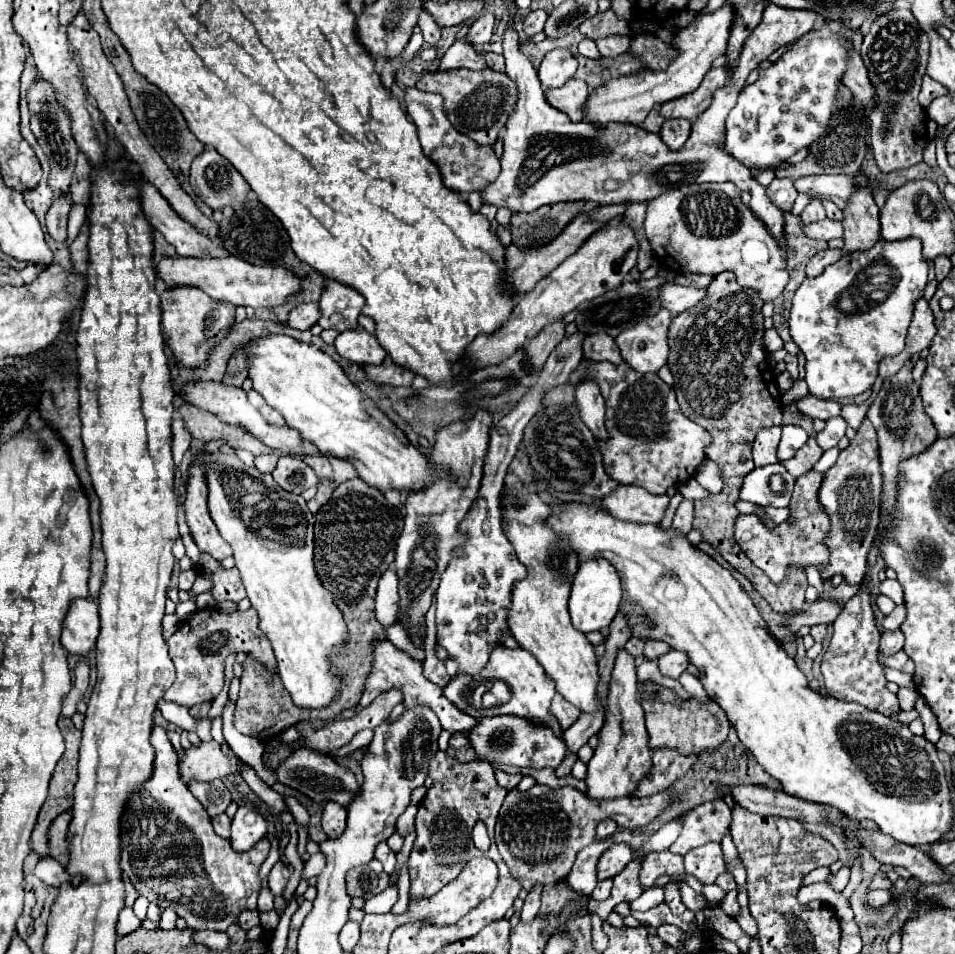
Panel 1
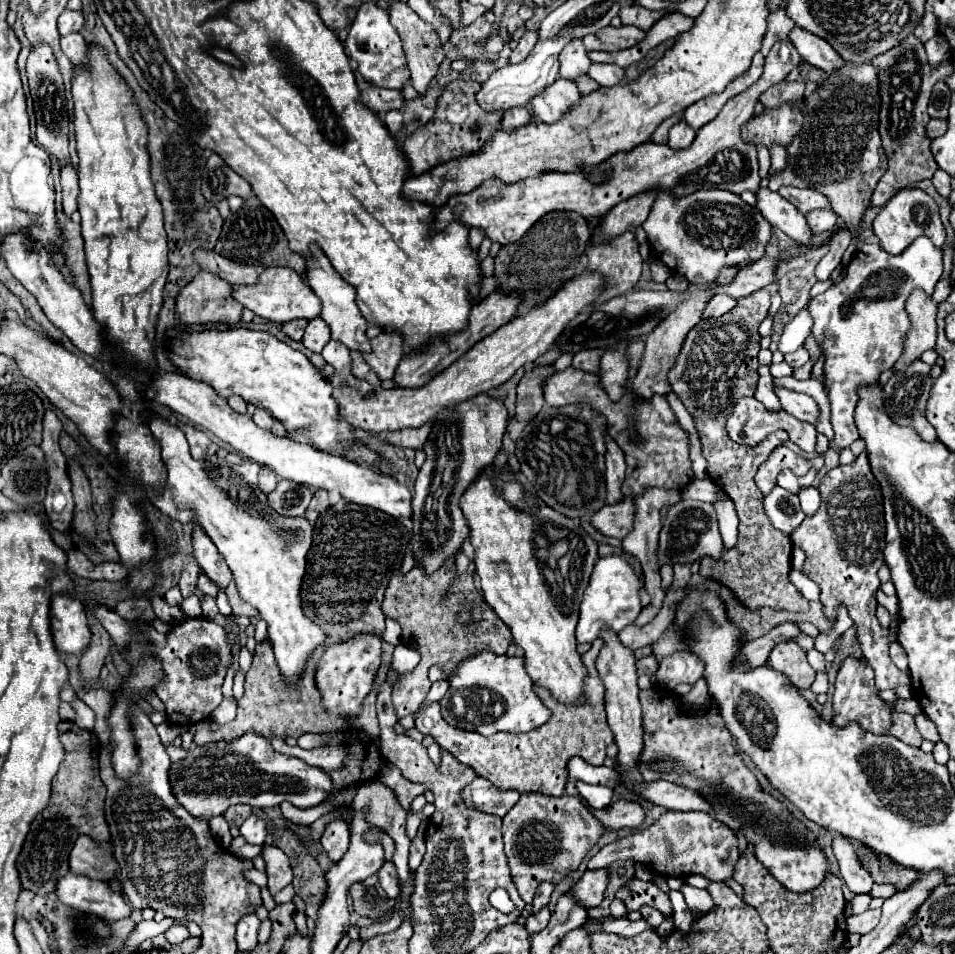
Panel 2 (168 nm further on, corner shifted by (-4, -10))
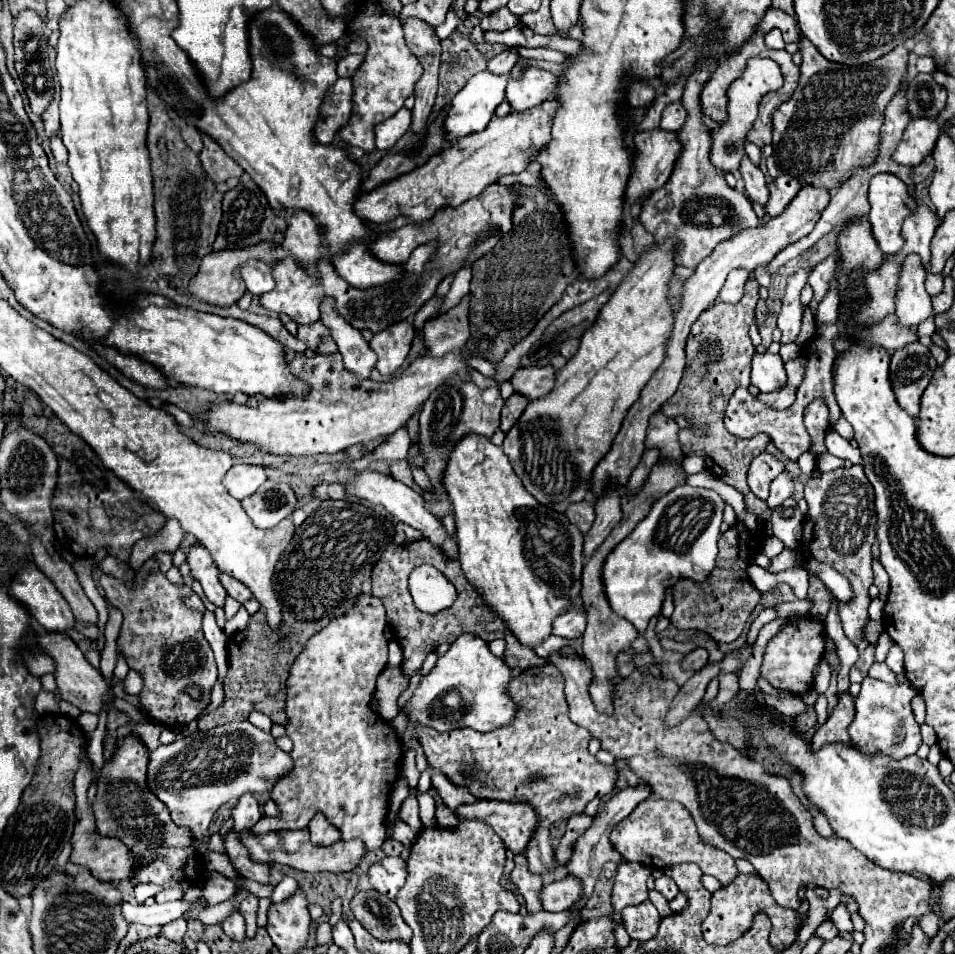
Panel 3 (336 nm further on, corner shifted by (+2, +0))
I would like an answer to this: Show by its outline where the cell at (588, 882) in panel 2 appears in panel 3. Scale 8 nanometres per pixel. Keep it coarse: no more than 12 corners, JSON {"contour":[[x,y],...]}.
{"contour":[[566,876],[542,888],[542,906],[568,910],[582,894],[580,878]]}

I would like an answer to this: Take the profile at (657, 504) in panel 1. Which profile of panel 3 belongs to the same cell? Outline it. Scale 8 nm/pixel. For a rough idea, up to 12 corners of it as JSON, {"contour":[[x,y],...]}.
{"contour":[[576,502],[566,510],[570,522],[586,534],[596,518],[594,502]]}

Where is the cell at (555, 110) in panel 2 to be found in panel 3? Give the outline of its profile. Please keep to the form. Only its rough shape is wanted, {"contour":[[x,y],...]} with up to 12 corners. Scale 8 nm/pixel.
{"contour":[[534,68],[508,82],[506,98],[516,112],[556,96],[560,78]]}

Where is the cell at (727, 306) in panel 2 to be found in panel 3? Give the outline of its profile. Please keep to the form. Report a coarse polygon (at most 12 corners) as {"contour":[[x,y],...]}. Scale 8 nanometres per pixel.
{"contour":[[732,270],[718,294],[720,302],[736,304],[744,294],[746,270]]}

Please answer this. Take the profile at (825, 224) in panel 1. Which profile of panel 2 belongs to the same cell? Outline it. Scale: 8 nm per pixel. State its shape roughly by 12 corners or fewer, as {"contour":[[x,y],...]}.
{"contour":[[758,188],[756,208],[792,240],[812,240],[804,216],[778,192]]}

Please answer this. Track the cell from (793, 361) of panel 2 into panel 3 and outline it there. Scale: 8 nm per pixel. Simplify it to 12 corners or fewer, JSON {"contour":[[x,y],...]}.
{"contour":[[798,270],[788,280],[778,316],[780,344],[796,342],[804,306],[800,292],[808,270]]}

